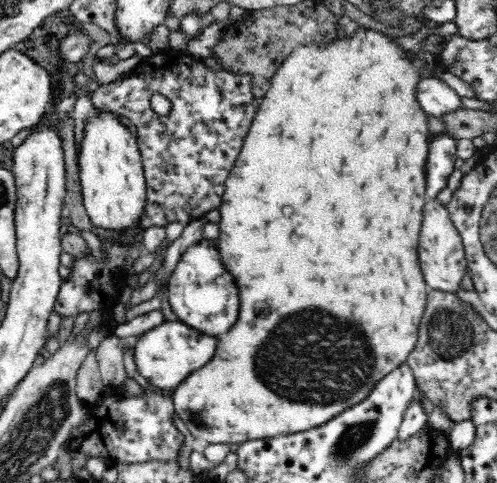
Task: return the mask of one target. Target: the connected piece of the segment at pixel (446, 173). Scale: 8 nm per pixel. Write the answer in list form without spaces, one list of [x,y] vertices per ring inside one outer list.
[[[448,134],[434,135],[429,142],[426,180],[428,180],[428,200],[434,200],[447,187],[448,178],[454,170],[457,159],[457,139]]]

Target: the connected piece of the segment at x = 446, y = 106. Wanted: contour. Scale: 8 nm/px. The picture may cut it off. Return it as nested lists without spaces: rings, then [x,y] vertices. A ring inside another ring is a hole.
[[[436,76],[424,78],[418,83],[416,98],[424,112],[433,117],[442,118],[452,111],[464,109],[462,97]]]

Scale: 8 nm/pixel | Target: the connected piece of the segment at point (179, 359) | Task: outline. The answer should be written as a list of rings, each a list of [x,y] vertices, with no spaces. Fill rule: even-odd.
[[[165,320],[160,326],[138,337],[133,359],[139,374],[142,374],[150,384],[170,393],[184,378],[190,376],[191,372],[210,362],[216,348],[218,338],[198,332],[180,320]]]

